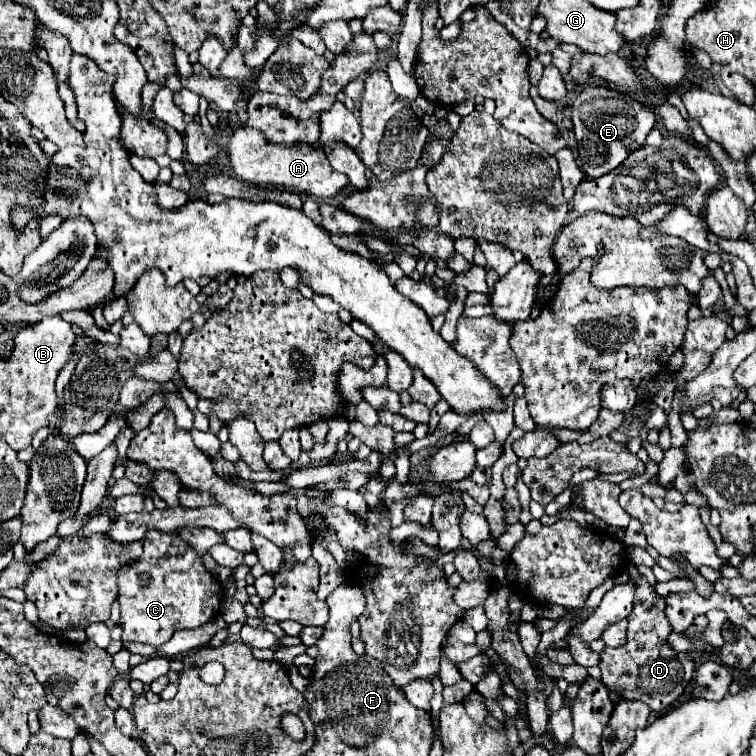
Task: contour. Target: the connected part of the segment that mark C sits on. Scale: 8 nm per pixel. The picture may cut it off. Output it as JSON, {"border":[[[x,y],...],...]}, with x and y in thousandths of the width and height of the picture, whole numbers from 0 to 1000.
{"border":[[[198,702],[190,710],[190,734],[156,761],[156,795],[161,803],[161,848],[212,856],[238,832],[259,832],[294,808],[294,771],[270,753],[267,739],[235,708]]]}

